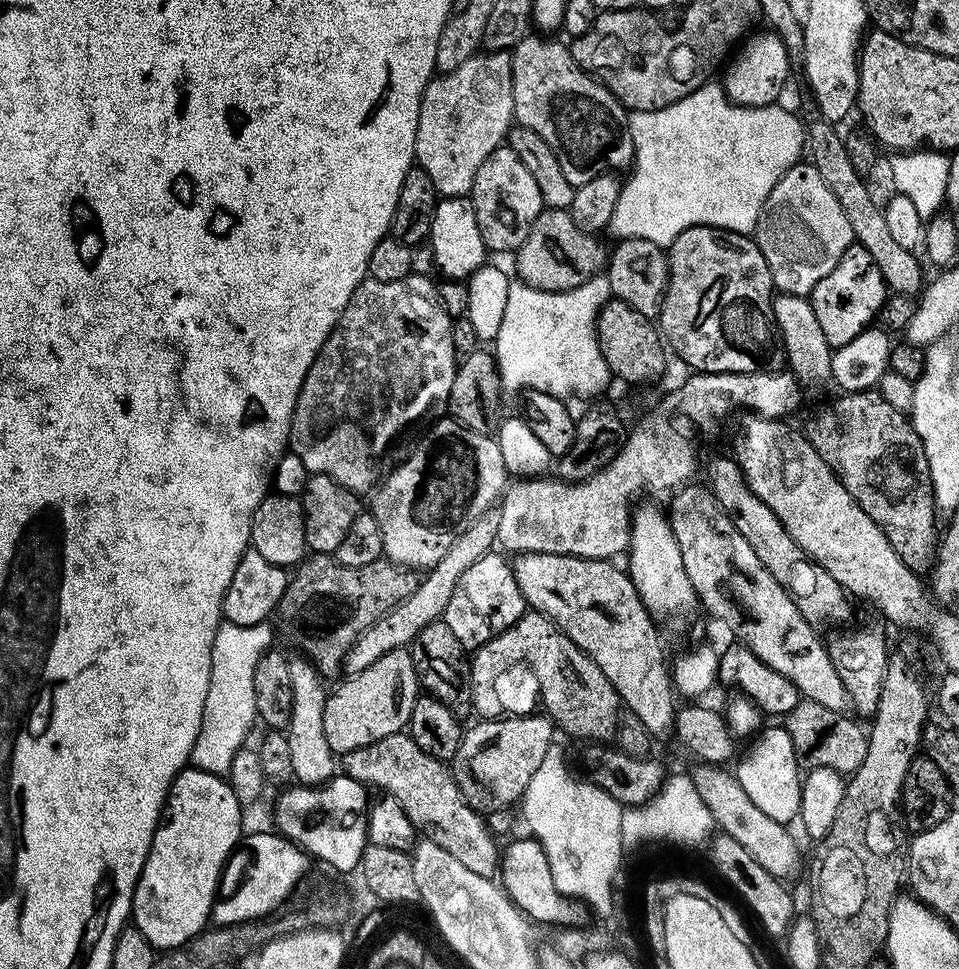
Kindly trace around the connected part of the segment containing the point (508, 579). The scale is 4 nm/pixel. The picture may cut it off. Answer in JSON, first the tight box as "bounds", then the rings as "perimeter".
{"bounds":[442,550,525,650],"perimeter":[[[493,550],[478,558],[478,562],[458,578],[458,586],[454,586],[454,594],[450,594],[442,620],[465,650],[475,650],[490,642],[490,638],[502,634],[502,630],[514,626],[525,611],[522,590],[518,590],[518,582],[514,580],[509,557]]]}

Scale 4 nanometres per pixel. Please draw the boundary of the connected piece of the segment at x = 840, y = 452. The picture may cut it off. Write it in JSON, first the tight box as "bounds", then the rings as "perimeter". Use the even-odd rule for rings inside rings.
{"bounds":[802,390,938,570],"perimeter":[[[878,390],[844,392],[838,396],[833,404],[826,405],[817,416],[809,418],[808,425],[802,428],[804,435],[814,450],[822,454],[822,462],[830,466],[842,486],[850,490],[850,498],[854,498],[854,502],[858,502],[858,506],[862,506],[862,510],[878,522],[878,530],[890,538],[890,546],[898,550],[898,558],[902,558],[902,562],[913,570],[927,569],[938,543],[938,509],[928,477],[930,466],[926,462],[923,442],[918,438],[911,419],[905,413],[894,410],[894,406],[890,406]]]}

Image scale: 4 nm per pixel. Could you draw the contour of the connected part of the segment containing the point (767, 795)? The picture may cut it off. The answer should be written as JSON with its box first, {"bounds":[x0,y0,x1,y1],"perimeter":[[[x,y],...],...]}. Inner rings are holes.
{"bounds":[734,724,802,825],"perimeter":[[[778,724],[767,728],[757,735],[758,741],[751,746],[737,768],[734,768],[734,775],[739,785],[749,795],[750,802],[761,808],[762,814],[769,815],[779,824],[787,825],[788,810],[796,812],[800,809],[802,774],[789,732]]]}

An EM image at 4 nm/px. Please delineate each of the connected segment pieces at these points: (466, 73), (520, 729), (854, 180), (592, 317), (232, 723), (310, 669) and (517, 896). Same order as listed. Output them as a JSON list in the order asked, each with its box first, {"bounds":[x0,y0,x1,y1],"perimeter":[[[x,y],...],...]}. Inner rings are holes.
[{"bounds":[415,51,514,197],"perimeter":[[[481,51],[466,58],[453,72],[433,75],[420,99],[418,130],[416,131],[415,163],[434,182],[441,197],[468,196],[478,174],[478,166],[505,143],[509,128],[514,124],[514,78],[511,51]]]},{"bounds":[450,714,554,814],"perimeter":[[[507,714],[499,718],[484,718],[472,729],[465,731],[460,737],[460,745],[450,762],[452,776],[456,780],[458,790],[462,790],[462,798],[475,812],[487,814],[497,812],[503,808],[511,809],[512,803],[523,797],[525,790],[530,786],[530,778],[534,778],[538,766],[546,758],[548,752],[553,751],[552,732],[554,725],[547,715],[529,714],[527,716],[509,716]]]},{"bounds":[806,118,924,297],"perimeter":[[[823,118],[807,121],[806,124],[806,156],[813,166],[822,174],[822,180],[826,182],[833,191],[838,202],[842,205],[842,210],[846,213],[846,218],[850,221],[850,228],[853,239],[865,246],[874,262],[878,265],[878,270],[882,272],[883,280],[888,284],[889,291],[898,294],[905,294],[909,297],[917,295],[924,286],[922,278],[922,268],[915,257],[916,254],[909,248],[899,245],[887,227],[883,209],[876,204],[865,184],[865,179],[854,170],[850,156],[846,153],[844,139],[841,133],[837,133],[837,128],[831,121]]]},{"bounds":[494,274,613,398],"perimeter":[[[597,274],[592,276],[586,282],[582,282],[582,286],[571,288],[565,292],[543,292],[537,288],[531,288],[519,282],[510,283],[510,294],[506,294],[506,314],[502,317],[502,327],[498,329],[498,338],[494,342],[494,355],[496,358],[496,368],[500,371],[500,382],[505,389],[508,388],[512,392],[519,393],[521,390],[529,388],[537,388],[539,392],[545,392],[551,396],[559,396],[568,398],[568,395],[573,392],[576,396],[590,396],[589,398],[597,397],[597,394],[610,381],[610,373],[606,362],[602,358],[602,350],[596,341],[596,315],[602,310],[602,306],[607,300],[613,299],[612,291],[610,290],[610,282],[607,275]]]},{"bounds":[191,622,273,777],"perimeter":[[[222,622],[214,634],[212,665],[210,666],[210,690],[206,694],[206,706],[202,710],[202,726],[194,742],[191,763],[215,776],[227,777],[234,754],[245,747],[252,723],[257,723],[254,706],[254,666],[258,658],[273,647],[271,623],[254,626],[238,626]]]},{"bounds":[286,658,338,786],"perimeter":[[[307,658],[289,659],[290,687],[294,694],[294,706],[290,710],[290,722],[286,735],[290,742],[290,766],[292,775],[301,785],[319,786],[327,783],[338,772],[338,756],[326,742],[326,729],[322,727],[322,714],[328,701],[329,689],[324,688],[325,677]]]},{"bounds":[500,837,584,928],"perimeter":[[[525,837],[510,843],[503,849],[500,867],[501,887],[527,919],[535,923],[556,924],[555,927],[558,928],[581,927],[584,922],[583,907],[569,897],[561,895],[553,882],[544,847],[535,840],[535,837]]]}]

